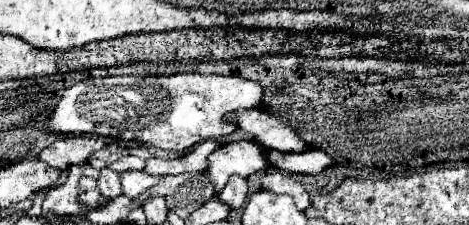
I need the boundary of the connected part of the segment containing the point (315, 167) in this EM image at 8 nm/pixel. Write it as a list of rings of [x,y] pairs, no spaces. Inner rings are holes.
[[[306,150],[306,152],[268,152],[268,160],[274,168],[286,172],[302,172],[302,174],[320,174],[328,166],[334,164],[334,158],[324,154],[322,150]]]

